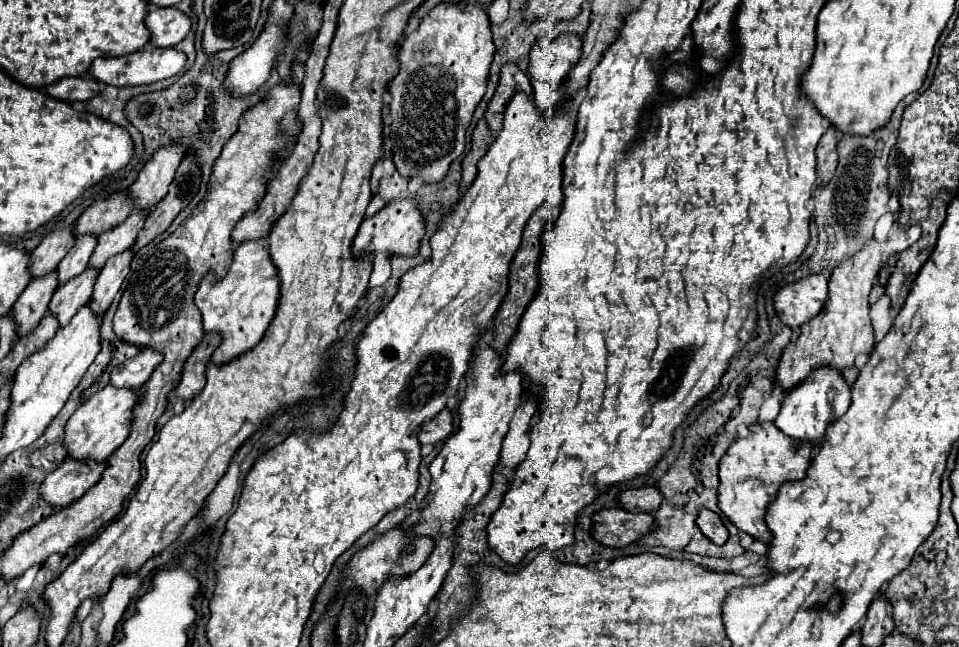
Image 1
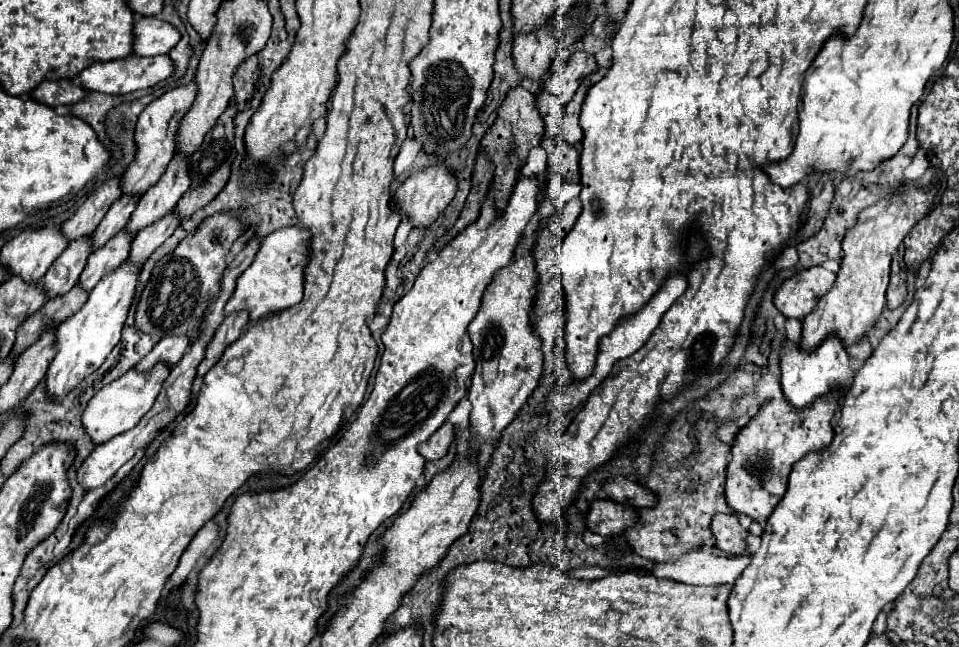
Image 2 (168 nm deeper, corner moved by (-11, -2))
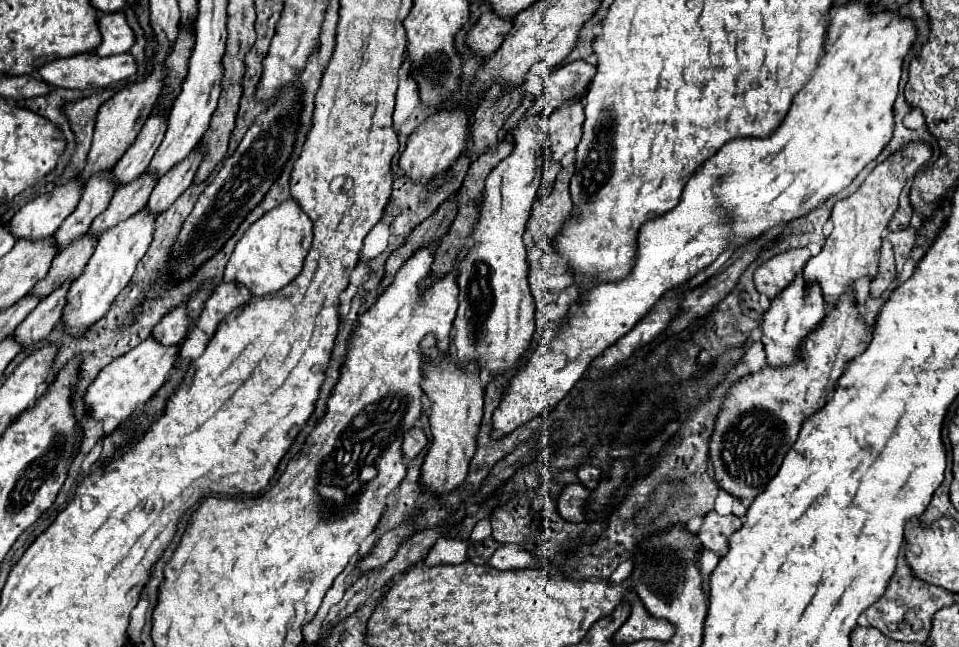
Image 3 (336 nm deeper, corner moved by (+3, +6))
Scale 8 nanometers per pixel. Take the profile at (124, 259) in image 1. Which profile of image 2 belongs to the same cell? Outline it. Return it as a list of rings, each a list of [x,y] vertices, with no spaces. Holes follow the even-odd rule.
[[[168,213],[168,217],[162,217],[160,221],[154,221],[152,225],[148,225],[148,229],[140,229],[140,233],[136,235],[136,239],[132,241],[132,251],[130,251],[130,261],[136,261],[136,265],[142,265],[152,251],[156,251],[168,235],[172,235],[176,231],[176,227],[180,225],[180,217],[172,213]]]

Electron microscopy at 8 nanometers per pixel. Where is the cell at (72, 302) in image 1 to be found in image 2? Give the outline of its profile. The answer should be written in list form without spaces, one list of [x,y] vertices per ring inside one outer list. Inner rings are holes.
[[[124,227],[122,233],[116,233],[116,237],[112,237],[112,241],[108,241],[108,245],[104,245],[104,249],[96,249],[96,253],[92,253],[88,257],[88,263],[80,275],[80,285],[86,291],[92,291],[106,273],[110,273],[112,269],[122,265],[122,261],[128,259],[132,239],[134,239],[134,235],[130,235],[128,229]]]

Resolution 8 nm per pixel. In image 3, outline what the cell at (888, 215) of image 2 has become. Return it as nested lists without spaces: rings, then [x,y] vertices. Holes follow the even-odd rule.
[[[924,143],[908,145],[906,149],[890,155],[884,163],[876,165],[874,171],[866,177],[856,193],[846,199],[840,199],[830,215],[834,223],[832,233],[828,235],[822,251],[812,257],[804,267],[804,281],[812,287],[814,283],[820,285],[824,301],[836,305],[838,299],[852,291],[854,283],[862,277],[874,279],[878,275],[878,257],[880,257],[880,239],[882,231],[888,227],[894,211],[898,209],[898,197],[912,173],[920,171],[922,165],[926,167],[932,159],[932,149]]]

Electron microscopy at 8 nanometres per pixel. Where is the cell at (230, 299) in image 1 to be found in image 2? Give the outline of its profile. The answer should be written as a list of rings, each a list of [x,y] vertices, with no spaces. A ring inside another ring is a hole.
[[[290,225],[284,229],[276,229],[274,233],[266,235],[260,243],[260,249],[252,261],[252,265],[238,277],[236,289],[226,303],[224,311],[226,315],[248,309],[250,319],[258,321],[260,317],[284,311],[292,305],[296,305],[302,299],[304,289],[304,267],[308,265],[310,257],[310,231],[300,225]]]

